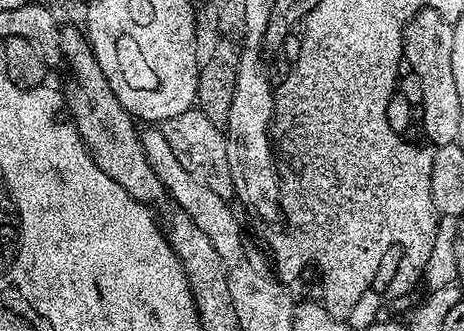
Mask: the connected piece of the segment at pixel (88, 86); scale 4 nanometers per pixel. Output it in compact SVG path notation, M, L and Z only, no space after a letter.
M66 25L61 27L61 31L64 66L76 78L74 87L65 91L66 104L96 164L132 197L145 202L147 206L154 208L154 200L168 200L166 186L158 179L142 147L139 127L134 127L136 119L122 107L120 100L116 100L85 33L79 27L77 30L74 26Z

